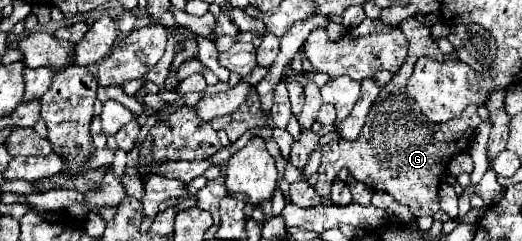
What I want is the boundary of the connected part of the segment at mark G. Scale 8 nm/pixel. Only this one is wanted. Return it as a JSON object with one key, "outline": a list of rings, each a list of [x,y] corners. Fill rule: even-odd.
{"outline":[[[414,16],[400,22],[400,30],[408,40],[408,56],[402,64],[402,68],[394,74],[394,78],[380,90],[376,102],[372,104],[366,124],[362,126],[356,140],[336,140],[322,148],[322,162],[320,162],[320,178],[314,190],[326,198],[330,196],[332,178],[338,176],[340,168],[348,168],[352,176],[372,190],[382,190],[394,196],[396,202],[406,204],[410,212],[420,216],[436,216],[440,212],[438,206],[438,188],[448,172],[448,162],[458,152],[464,152],[470,148],[474,130],[480,124],[478,106],[470,104],[460,116],[444,122],[444,124],[432,124],[428,122],[420,110],[416,110],[416,104],[406,96],[404,86],[412,74],[412,66],[420,56],[428,58],[444,58],[438,44],[434,42],[430,28],[418,22]]]}

